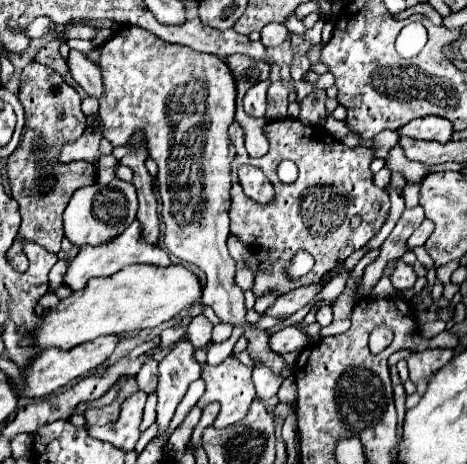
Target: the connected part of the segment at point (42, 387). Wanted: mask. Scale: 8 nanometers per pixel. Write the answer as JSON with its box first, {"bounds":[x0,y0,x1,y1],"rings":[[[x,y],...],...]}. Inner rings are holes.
{"bounds":[18,335,120,398],"rings":[[[118,335],[100,336],[96,340],[90,340],[88,344],[80,344],[80,348],[72,348],[72,352],[60,352],[58,348],[48,348],[44,352],[40,352],[36,356],[36,360],[30,364],[28,372],[24,374],[24,380],[26,380],[26,388],[24,392],[18,396],[28,396],[28,398],[34,398],[34,396],[48,396],[60,388],[64,388],[68,382],[80,378],[80,376],[86,376],[86,372],[94,370],[96,366],[100,366],[102,362],[108,360],[108,356],[114,352],[116,344],[120,341]]]}

